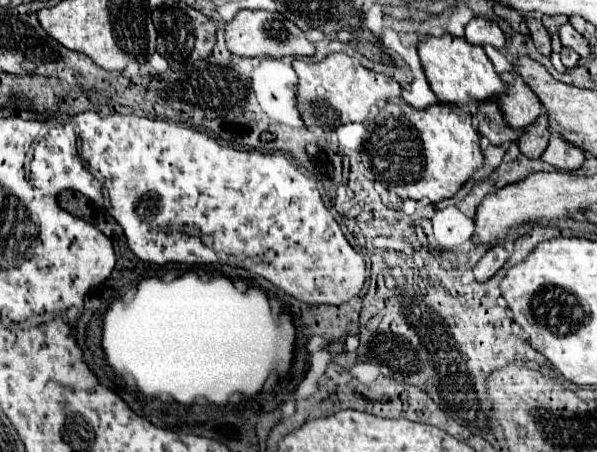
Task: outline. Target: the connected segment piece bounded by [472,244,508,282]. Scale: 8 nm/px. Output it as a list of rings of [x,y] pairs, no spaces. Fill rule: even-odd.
[[[496,244],[496,246],[492,246],[492,248],[478,260],[478,264],[472,268],[472,272],[474,272],[474,276],[476,276],[478,282],[484,282],[484,280],[488,280],[490,276],[494,276],[494,274],[504,266],[506,260],[508,260],[508,252],[504,250],[502,244]]]

